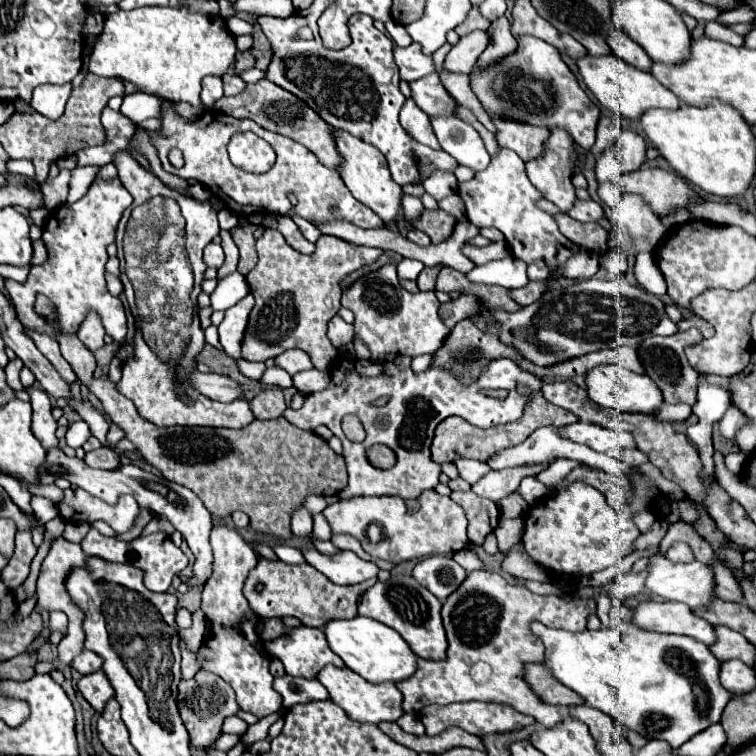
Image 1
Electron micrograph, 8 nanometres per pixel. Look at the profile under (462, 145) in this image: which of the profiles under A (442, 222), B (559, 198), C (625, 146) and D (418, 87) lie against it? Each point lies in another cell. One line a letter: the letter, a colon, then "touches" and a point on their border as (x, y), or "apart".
A: apart
B: apart
C: apart
D: touches (443, 116)

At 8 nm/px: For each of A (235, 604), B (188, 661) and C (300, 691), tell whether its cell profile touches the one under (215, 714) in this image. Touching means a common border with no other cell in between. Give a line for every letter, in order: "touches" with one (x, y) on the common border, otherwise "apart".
A: touches (224, 681)
B: touches (192, 678)
C: apart

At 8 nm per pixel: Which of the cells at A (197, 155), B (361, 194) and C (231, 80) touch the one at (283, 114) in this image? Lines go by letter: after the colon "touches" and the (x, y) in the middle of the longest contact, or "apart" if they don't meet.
A: touches (277, 133)
B: touches (338, 150)
C: touches (237, 93)

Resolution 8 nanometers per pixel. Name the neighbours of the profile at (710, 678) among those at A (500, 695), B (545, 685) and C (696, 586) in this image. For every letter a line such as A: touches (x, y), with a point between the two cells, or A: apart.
A: touches (550, 627)
B: touches (562, 683)
C: apart

